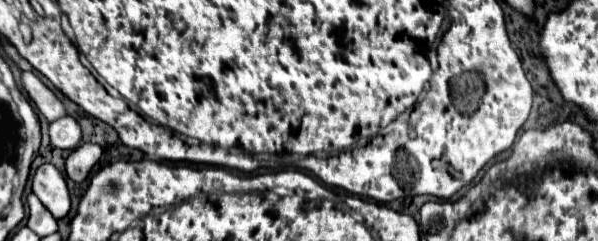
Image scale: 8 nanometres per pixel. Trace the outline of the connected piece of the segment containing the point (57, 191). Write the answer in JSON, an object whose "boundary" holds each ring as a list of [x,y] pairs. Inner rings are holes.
{"boundary":[[[49,163],[37,167],[31,189],[55,219],[61,219],[69,213],[71,207],[69,189],[63,175],[57,171],[57,167]]]}

